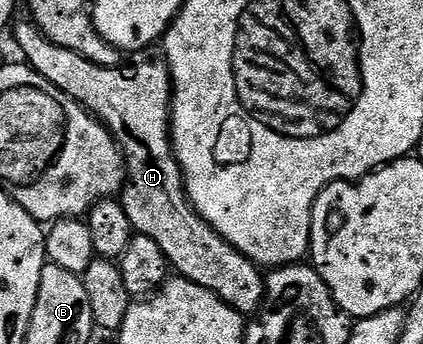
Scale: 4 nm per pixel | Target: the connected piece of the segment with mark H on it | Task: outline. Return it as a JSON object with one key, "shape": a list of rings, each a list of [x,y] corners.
{"shape":[[[31,22],[17,23],[16,44],[24,51],[23,59],[28,67],[33,68],[46,82],[58,86],[62,94],[70,94],[70,98],[78,101],[87,112],[92,113],[108,133],[116,139],[120,147],[120,155],[124,157],[126,183],[119,197],[121,206],[126,210],[126,218],[130,218],[133,233],[140,233],[156,242],[167,263],[171,265],[185,280],[194,282],[206,290],[210,290],[222,302],[226,302],[234,311],[241,314],[255,314],[260,311],[264,302],[265,277],[261,269],[246,258],[226,238],[222,238],[208,223],[196,213],[196,207],[188,201],[188,192],[184,189],[184,175],[180,164],[176,161],[176,153],[172,151],[170,139],[170,107],[172,105],[172,76],[168,73],[168,63],[161,49],[153,46],[146,54],[135,57],[133,64],[107,68],[98,66],[86,58],[82,58],[74,50],[66,50],[57,44],[51,44]]]}

